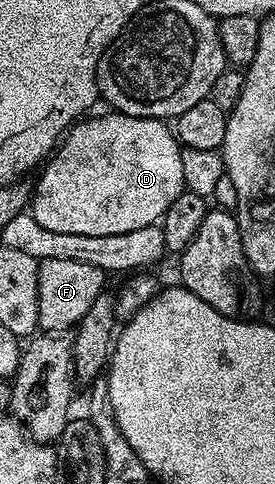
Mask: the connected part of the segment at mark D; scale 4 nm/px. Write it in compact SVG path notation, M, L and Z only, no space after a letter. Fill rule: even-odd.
M106 111L100 117L84 116L76 120L71 128L67 130L65 136L60 140L57 148L50 154L49 160L42 166L43 174L39 177L39 182L34 182L33 196L29 202L29 212L35 217L41 227L51 232L63 233L65 236L111 236L125 235L126 232L136 231L136 229L146 225L156 224L166 213L175 200L185 192L184 184L184 150L181 148L179 138L173 132L172 126L166 120L158 117L134 117L128 113L118 111Z

